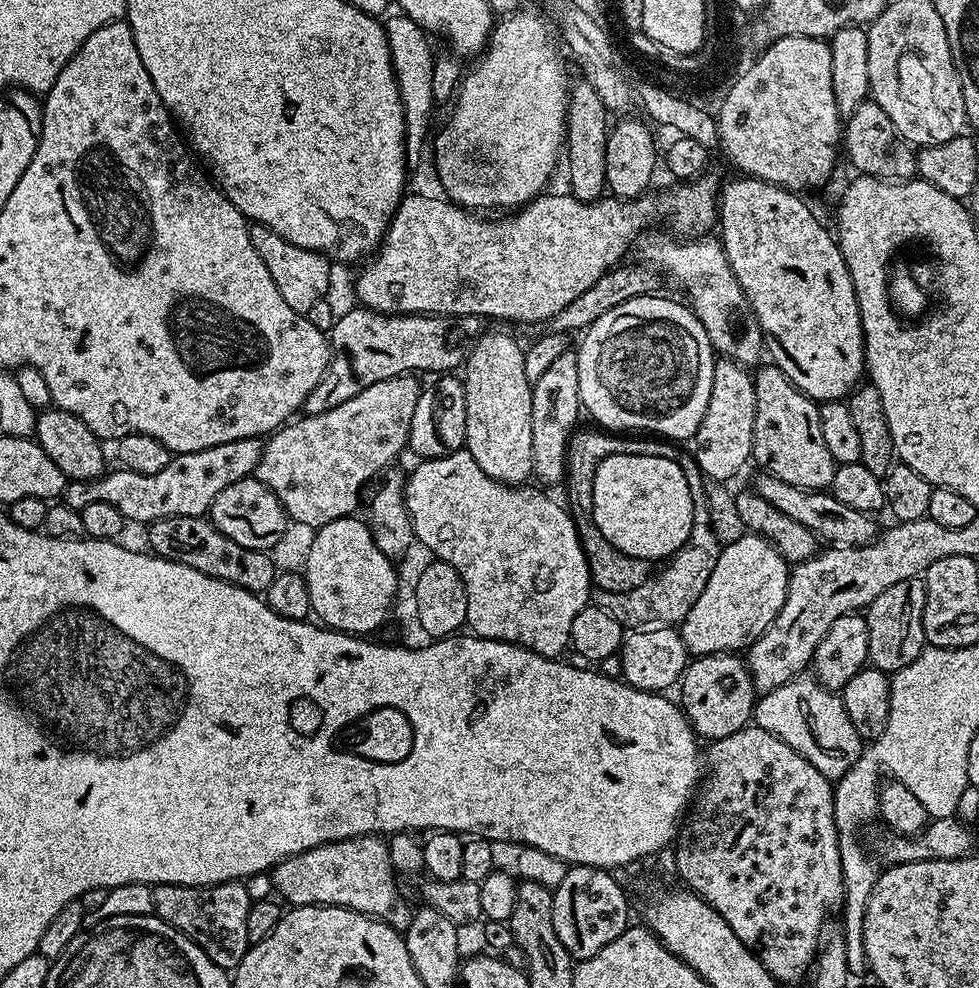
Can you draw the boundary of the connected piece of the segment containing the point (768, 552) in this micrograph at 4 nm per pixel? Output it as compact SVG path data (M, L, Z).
M745 534L721 547L718 566L698 602L679 624L682 642L693 657L736 654L747 649L768 629L786 602L790 565L763 536Z

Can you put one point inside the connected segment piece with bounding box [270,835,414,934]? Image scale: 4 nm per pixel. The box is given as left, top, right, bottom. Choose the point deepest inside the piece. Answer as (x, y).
(357, 874)

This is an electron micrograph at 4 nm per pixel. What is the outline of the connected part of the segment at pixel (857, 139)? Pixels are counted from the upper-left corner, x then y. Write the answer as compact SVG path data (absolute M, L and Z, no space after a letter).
M871 98L865 100L864 103L858 106L858 110L854 110L851 115L846 118L846 125L842 130L842 142L846 151L846 156L848 152L849 162L857 168L855 171L861 176L873 176L879 180L894 180L897 182L903 182L905 180L913 179L913 177L917 175L916 152L914 151L913 145L909 144L908 141L905 140L904 135L902 135L902 133L900 133L900 131L894 126L894 122L890 122L890 114L886 114L886 110L882 110L882 106L878 106L876 101Z

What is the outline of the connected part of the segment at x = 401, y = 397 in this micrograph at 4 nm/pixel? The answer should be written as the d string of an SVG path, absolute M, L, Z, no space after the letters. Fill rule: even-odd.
M409 374L386 378L386 382L374 382L374 386L366 386L354 394L354 398L342 402L342 406L334 406L334 410L326 410L326 414L301 415L267 437L254 475L274 492L278 502L282 502L289 521L296 523L297 520L308 530L315 530L326 522L351 516L357 511L360 491L380 471L379 476L391 469L400 451L408 448L408 435L412 429L410 422L414 419L414 406L418 406L422 391L422 384L416 380L419 379Z

